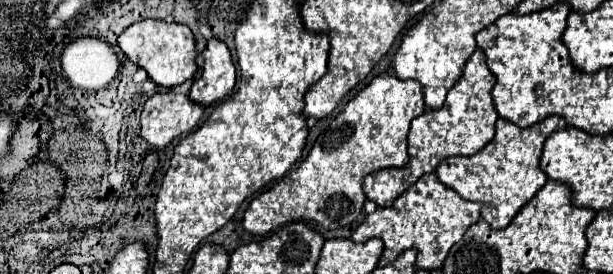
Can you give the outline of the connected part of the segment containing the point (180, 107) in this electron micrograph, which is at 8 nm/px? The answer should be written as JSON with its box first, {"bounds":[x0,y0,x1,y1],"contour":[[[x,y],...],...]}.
{"bounds":[141,92,203,148],"contour":[[[165,92],[151,96],[141,112],[141,136],[157,146],[165,148],[181,134],[195,130],[203,116],[203,106],[191,102],[187,94]]]}

